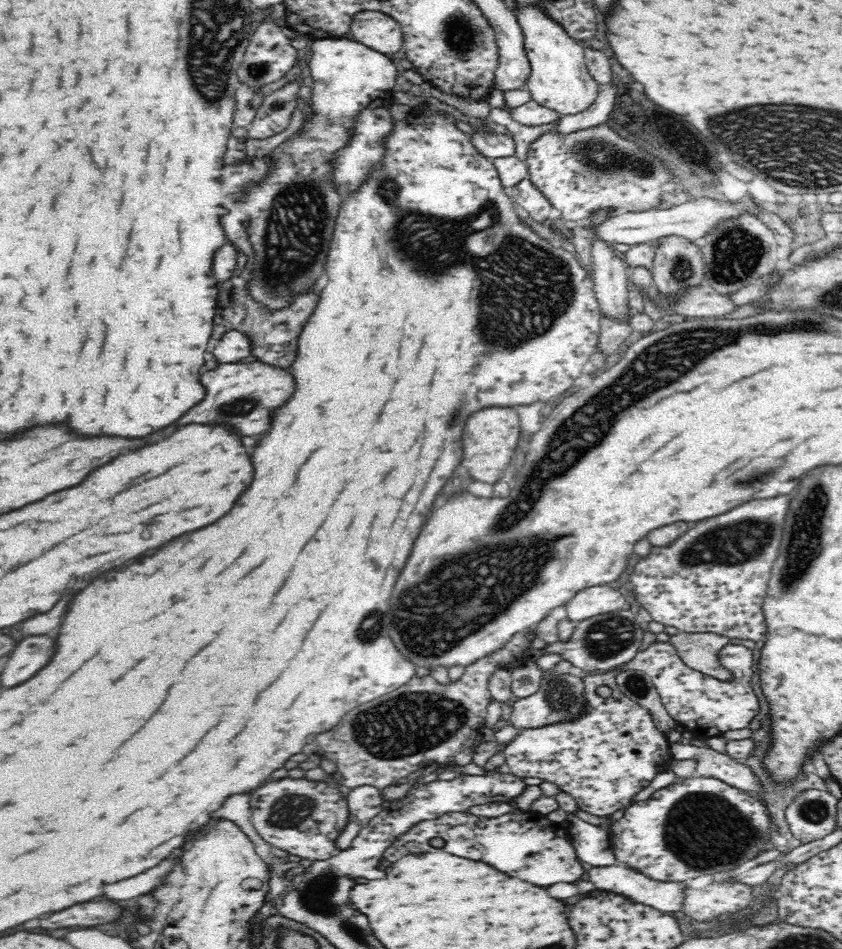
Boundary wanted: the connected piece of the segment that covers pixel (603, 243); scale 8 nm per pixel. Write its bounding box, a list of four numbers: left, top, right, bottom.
[591,236,628,320]

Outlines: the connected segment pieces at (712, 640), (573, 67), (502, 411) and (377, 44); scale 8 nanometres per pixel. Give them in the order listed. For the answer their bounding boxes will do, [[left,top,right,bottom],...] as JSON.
[[670,631,730,680],[515,7,601,116],[462,406,520,484],[350,10,404,54]]

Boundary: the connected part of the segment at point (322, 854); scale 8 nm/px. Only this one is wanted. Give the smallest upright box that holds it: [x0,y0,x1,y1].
[250,777,348,861]

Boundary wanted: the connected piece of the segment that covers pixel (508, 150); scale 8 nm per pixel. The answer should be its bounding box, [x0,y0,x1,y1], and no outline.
[467,126,515,159]

